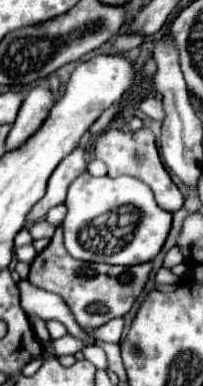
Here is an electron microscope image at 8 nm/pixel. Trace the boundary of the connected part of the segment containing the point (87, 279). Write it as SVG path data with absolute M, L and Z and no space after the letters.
M57 228L49 246L41 254L37 254L35 260L31 262L29 282L43 290L59 294L83 330L97 330L99 326L107 324L111 318L121 318L131 310L133 302L145 288L149 272L151 272L151 262L127 268L127 266L91 264L91 262L75 260L65 250L63 232L61 228Z

